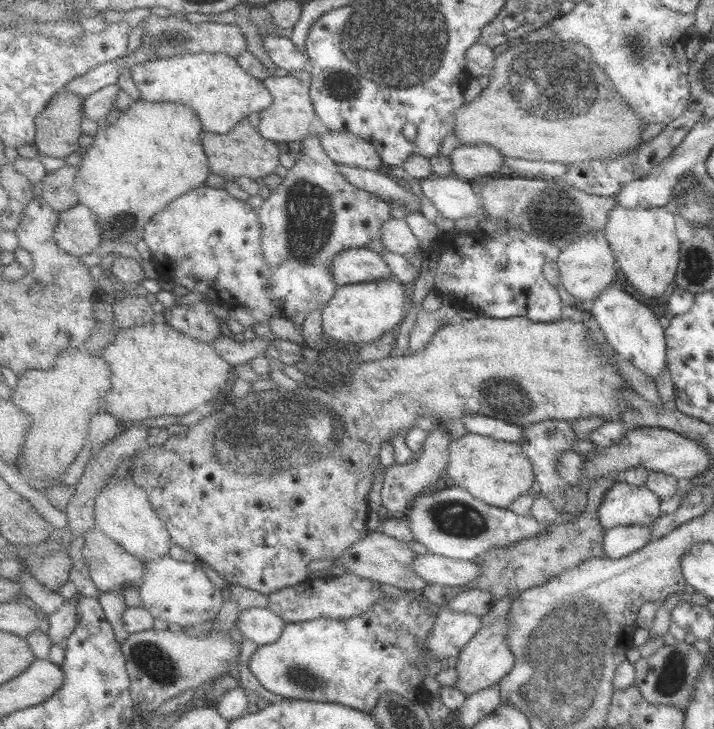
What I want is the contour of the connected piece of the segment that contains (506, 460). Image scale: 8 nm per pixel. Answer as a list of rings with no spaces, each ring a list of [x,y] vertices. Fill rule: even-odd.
[[[467,433],[450,444],[451,458],[445,476],[447,484],[464,487],[477,499],[493,507],[509,509],[521,498],[531,492],[537,474],[533,462],[525,455],[517,441],[497,440],[493,437]]]

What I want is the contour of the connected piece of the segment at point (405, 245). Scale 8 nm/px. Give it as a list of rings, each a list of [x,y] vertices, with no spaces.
[[[393,216],[391,220],[388,220],[383,226],[382,242],[385,250],[407,258],[415,257],[417,250],[420,252],[419,254],[424,255],[419,247],[419,240],[415,238],[415,234],[411,232],[405,219],[398,219]]]

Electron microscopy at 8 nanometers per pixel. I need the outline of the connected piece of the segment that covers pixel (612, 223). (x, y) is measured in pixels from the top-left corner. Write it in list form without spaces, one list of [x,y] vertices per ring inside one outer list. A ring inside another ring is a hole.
[[[615,206],[608,212],[608,222],[603,228],[605,240],[611,245],[616,266],[626,280],[643,296],[661,296],[667,286],[673,287],[680,243],[673,227],[673,213],[664,207],[621,208]]]

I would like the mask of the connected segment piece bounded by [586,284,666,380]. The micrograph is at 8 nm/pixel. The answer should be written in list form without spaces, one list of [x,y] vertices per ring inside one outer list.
[[[613,284],[605,287],[590,304],[586,304],[590,316],[603,332],[606,343],[623,361],[629,361],[641,373],[654,378],[663,370],[666,362],[664,329],[659,325],[653,312],[643,303]]]

